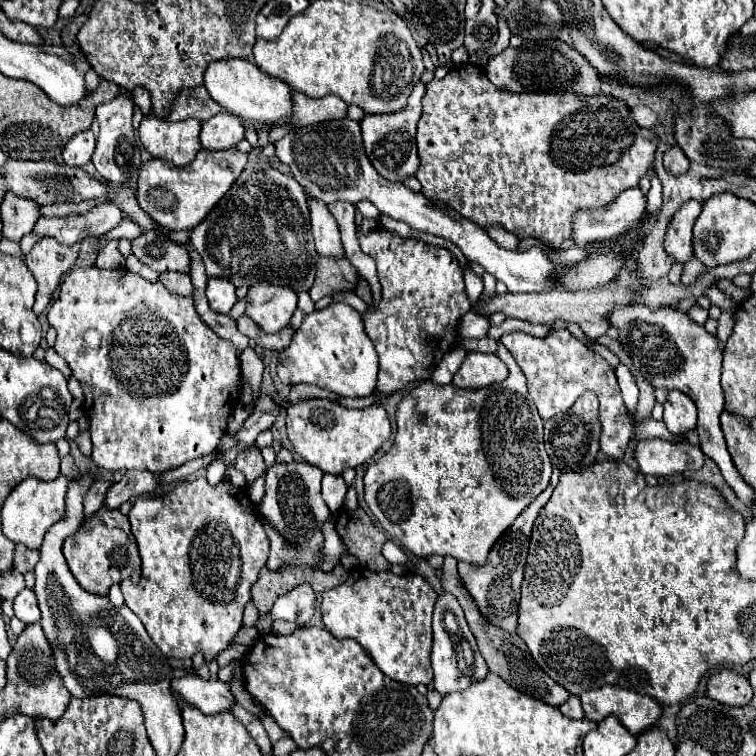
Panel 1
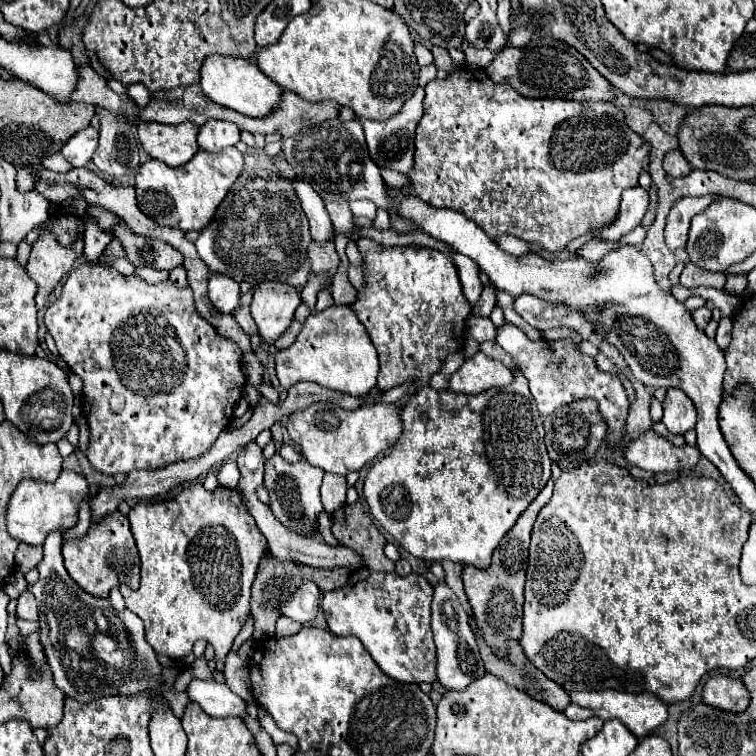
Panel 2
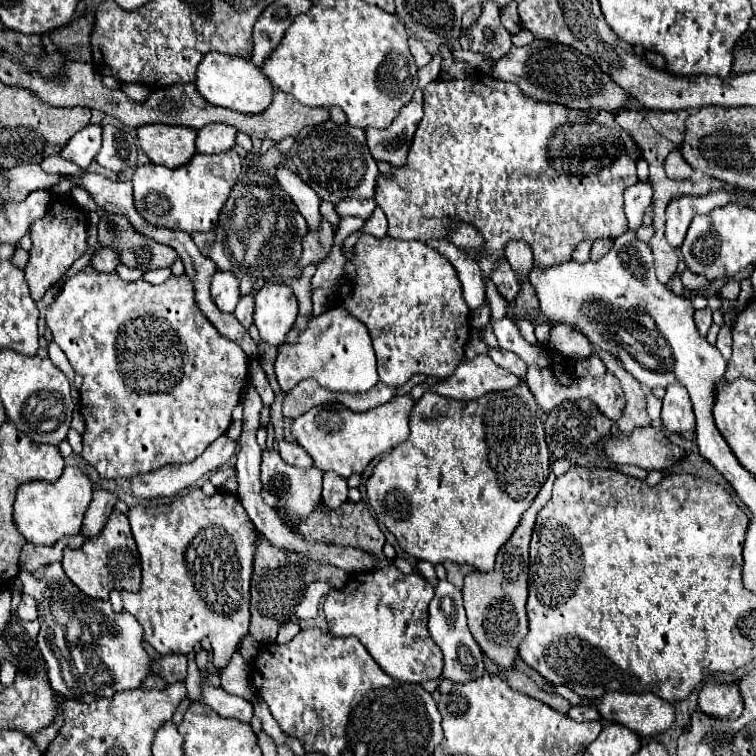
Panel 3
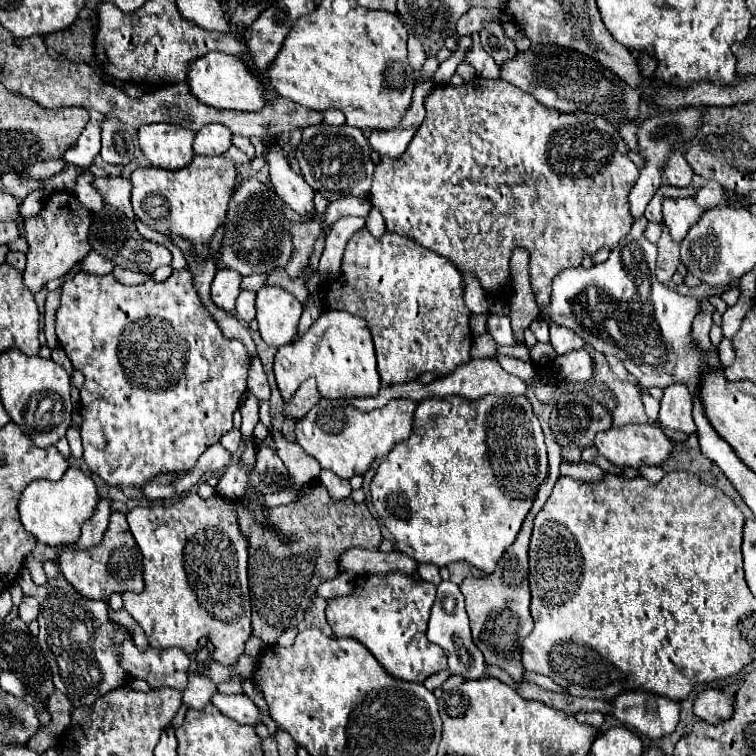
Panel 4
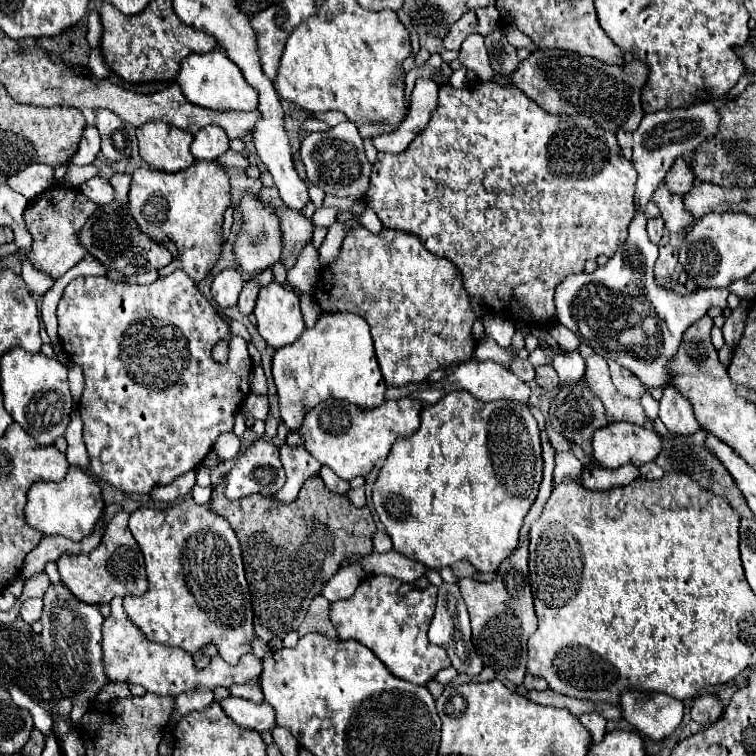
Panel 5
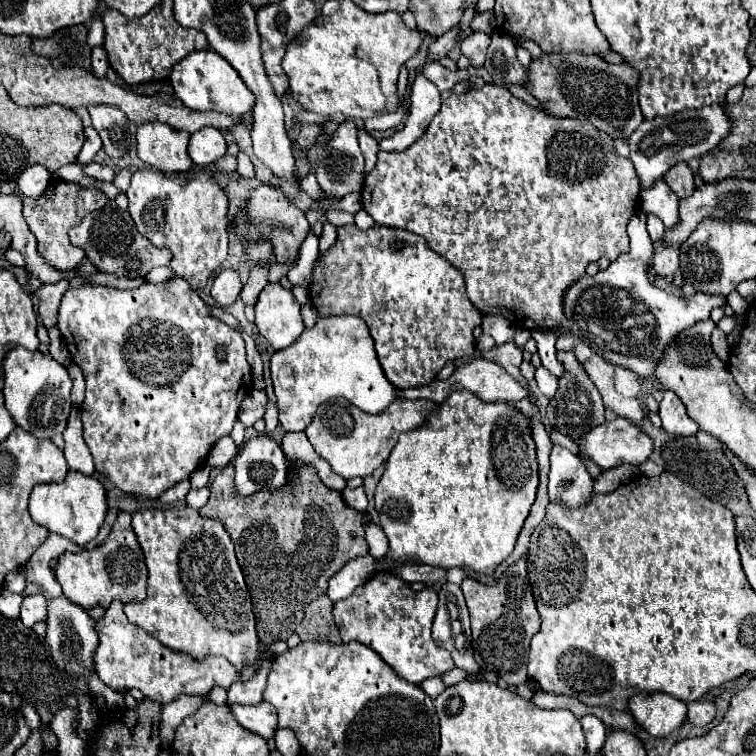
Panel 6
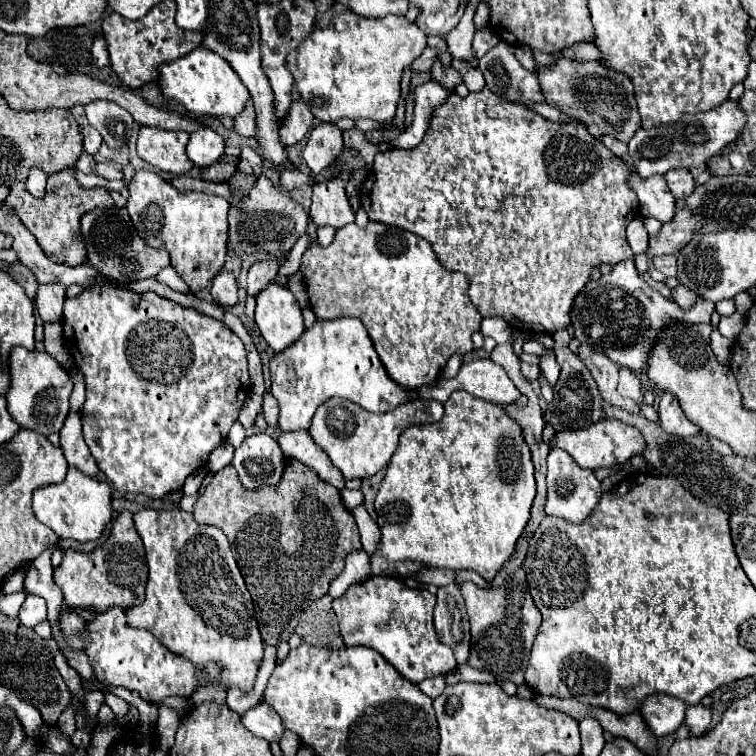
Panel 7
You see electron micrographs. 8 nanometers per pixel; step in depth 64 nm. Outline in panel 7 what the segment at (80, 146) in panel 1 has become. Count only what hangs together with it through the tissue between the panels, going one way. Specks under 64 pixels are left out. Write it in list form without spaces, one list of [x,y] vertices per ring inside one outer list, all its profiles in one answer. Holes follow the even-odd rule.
[[[86,126],[86,128],[82,128],[82,134],[84,134],[84,152],[90,154],[90,156],[94,156],[94,154],[98,152],[100,144],[102,144],[102,136],[100,136],[100,132],[98,132],[96,128]]]

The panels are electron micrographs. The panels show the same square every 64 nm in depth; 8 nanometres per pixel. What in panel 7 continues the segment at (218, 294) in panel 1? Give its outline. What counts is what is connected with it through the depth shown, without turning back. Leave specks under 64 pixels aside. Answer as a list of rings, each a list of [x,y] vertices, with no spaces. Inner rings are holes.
[[[222,270],[222,272],[212,280],[210,294],[212,294],[214,302],[220,304],[220,306],[224,306],[224,308],[234,306],[234,304],[238,302],[238,282],[236,282],[234,274]]]

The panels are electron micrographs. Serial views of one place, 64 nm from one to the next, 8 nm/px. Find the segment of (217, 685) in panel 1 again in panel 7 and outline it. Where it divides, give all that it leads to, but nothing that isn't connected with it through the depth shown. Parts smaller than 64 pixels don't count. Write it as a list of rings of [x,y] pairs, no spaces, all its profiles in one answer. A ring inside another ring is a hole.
[[[260,702],[258,706],[246,710],[242,716],[240,716],[242,724],[254,734],[254,736],[260,736],[268,742],[272,740],[280,740],[282,732],[284,732],[284,726],[282,726],[282,720],[280,716],[274,712],[274,708],[270,708],[270,704],[266,702]]]

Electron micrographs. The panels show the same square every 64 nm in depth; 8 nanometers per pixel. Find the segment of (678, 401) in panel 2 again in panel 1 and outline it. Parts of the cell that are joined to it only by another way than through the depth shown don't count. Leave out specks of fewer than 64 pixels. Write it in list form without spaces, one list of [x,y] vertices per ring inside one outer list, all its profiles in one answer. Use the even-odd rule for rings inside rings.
[[[670,390],[664,404],[664,422],[672,434],[686,434],[696,428],[696,404],[680,390]]]

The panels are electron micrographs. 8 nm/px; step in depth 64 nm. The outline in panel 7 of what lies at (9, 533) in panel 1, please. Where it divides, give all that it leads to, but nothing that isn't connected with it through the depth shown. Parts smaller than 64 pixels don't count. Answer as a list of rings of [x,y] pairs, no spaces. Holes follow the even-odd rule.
[[[70,468],[60,484],[50,484],[34,490],[32,510],[42,524],[58,534],[58,538],[72,538],[78,542],[98,540],[104,526],[112,520],[112,492],[106,482]]]

